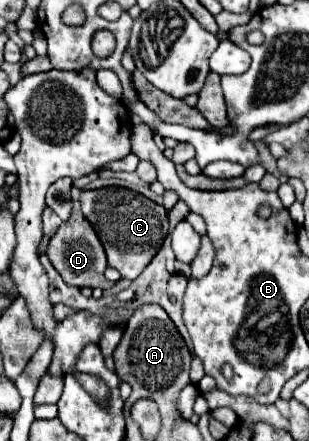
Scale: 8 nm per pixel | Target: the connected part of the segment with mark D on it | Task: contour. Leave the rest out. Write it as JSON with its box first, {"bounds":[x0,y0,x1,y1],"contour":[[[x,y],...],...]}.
{"bounds":[47,186,117,290],"contour":[[[75,186],[71,189],[71,198],[73,198],[73,214],[67,222],[61,224],[59,232],[55,234],[55,238],[49,241],[49,248],[47,248],[47,256],[51,260],[51,264],[55,266],[55,270],[63,276],[65,284],[69,286],[89,286],[89,288],[101,288],[101,290],[109,290],[113,288],[117,282],[109,282],[103,276],[103,270],[107,266],[107,262],[101,262],[101,242],[95,234],[95,230],[91,228],[91,224],[85,220],[85,216],[81,211],[81,204],[79,201],[81,190]]]}

